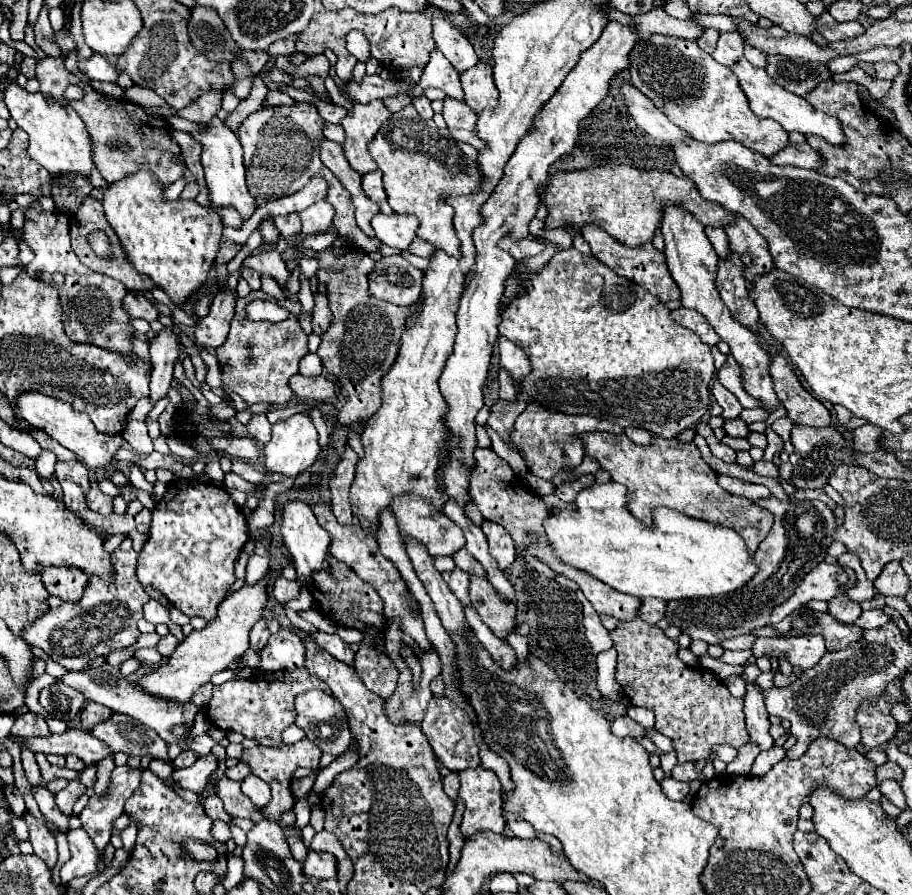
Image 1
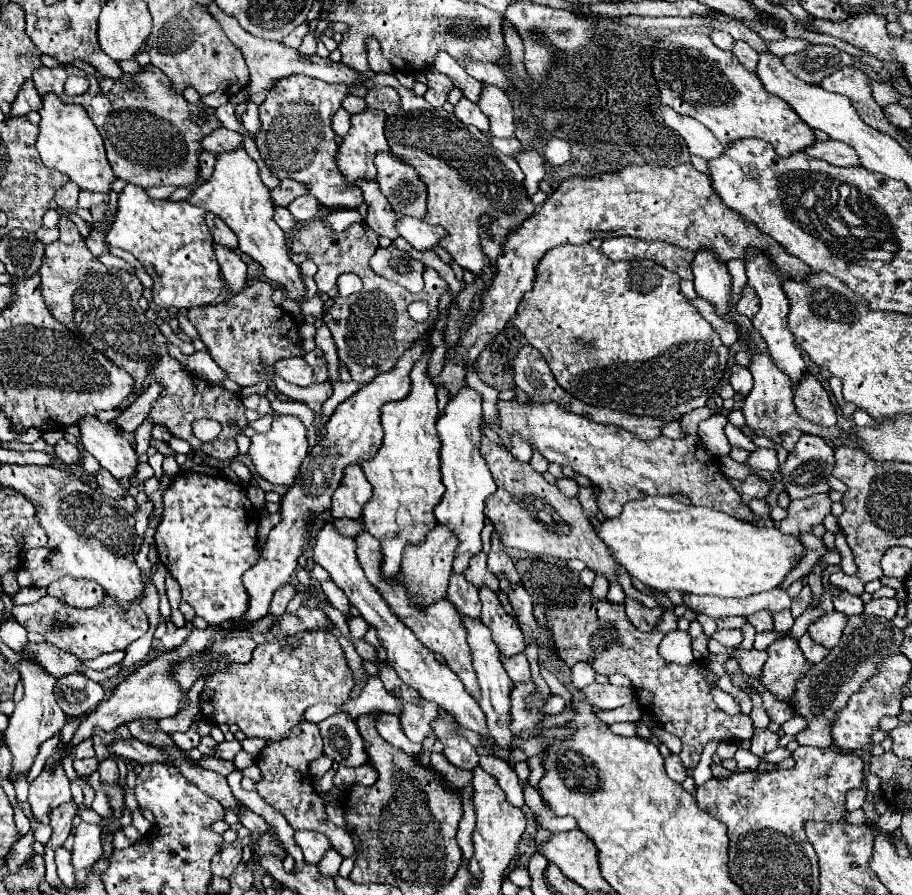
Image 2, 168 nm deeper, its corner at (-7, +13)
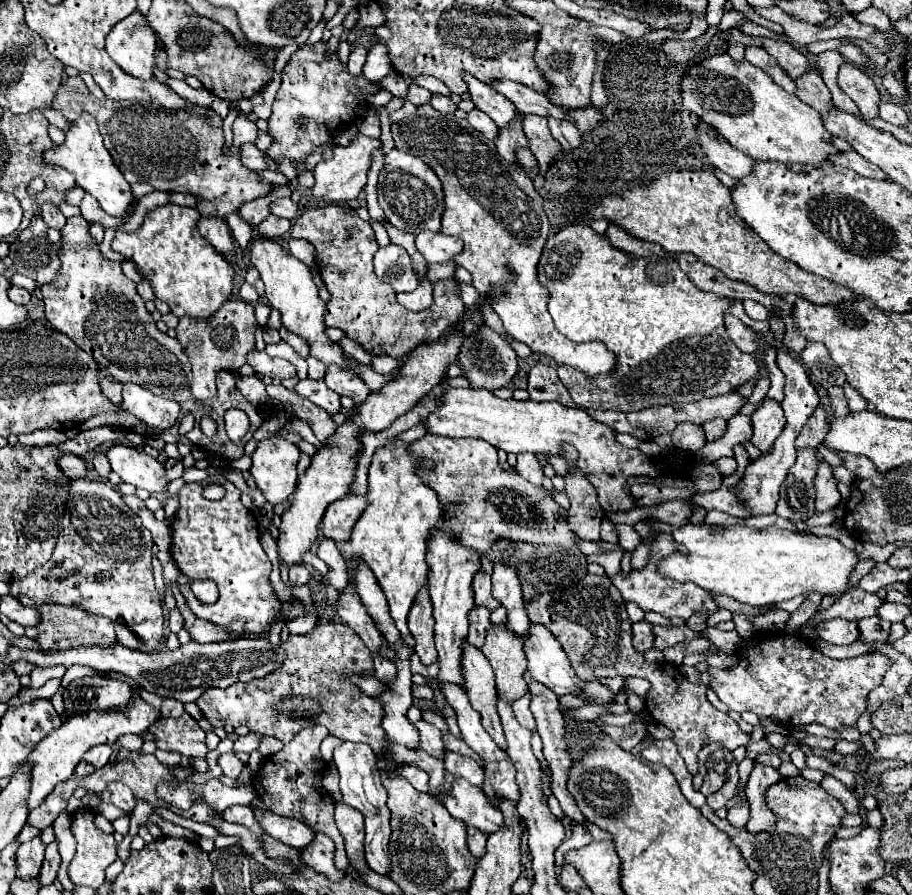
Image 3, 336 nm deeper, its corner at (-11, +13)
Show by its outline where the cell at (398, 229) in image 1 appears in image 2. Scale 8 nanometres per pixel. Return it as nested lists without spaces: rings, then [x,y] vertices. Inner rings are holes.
[[[401,216],[395,222],[397,232],[417,250],[431,250],[433,246],[439,244],[439,238],[445,234],[445,230],[441,226],[431,226],[419,218],[411,218],[411,216]]]

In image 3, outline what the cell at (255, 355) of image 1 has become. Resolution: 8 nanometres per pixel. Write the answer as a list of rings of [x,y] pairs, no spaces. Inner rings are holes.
[[[229,300],[225,302],[217,314],[213,314],[209,320],[195,320],[195,318],[179,318],[179,324],[175,328],[177,340],[183,344],[183,350],[191,362],[193,370],[193,382],[191,392],[195,398],[211,398],[215,394],[215,374],[219,370],[231,370],[235,372],[239,366],[245,364],[245,358],[251,350],[255,350],[255,330],[257,330],[253,304],[243,300]]]

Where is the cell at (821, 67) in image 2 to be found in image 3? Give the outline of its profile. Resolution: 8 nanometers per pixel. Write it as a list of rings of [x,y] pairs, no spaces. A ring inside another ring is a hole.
[[[809,72],[797,80],[797,98],[801,98],[805,104],[809,104],[813,110],[817,110],[821,116],[829,114],[835,106],[831,106],[831,94],[825,86],[821,74]]]

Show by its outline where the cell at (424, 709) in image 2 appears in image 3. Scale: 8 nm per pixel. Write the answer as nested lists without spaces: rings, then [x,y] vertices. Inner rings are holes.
[[[425,720],[415,722],[415,728],[419,730],[419,740],[421,740],[421,750],[435,758],[445,758],[445,748],[441,742],[441,730],[435,728],[433,724],[427,724]]]

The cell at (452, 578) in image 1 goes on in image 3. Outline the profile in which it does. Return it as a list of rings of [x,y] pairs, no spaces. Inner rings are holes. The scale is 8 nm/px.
[[[473,608],[469,614],[469,636],[467,642],[475,648],[481,648],[485,642],[485,634],[489,628],[489,610],[483,608]]]

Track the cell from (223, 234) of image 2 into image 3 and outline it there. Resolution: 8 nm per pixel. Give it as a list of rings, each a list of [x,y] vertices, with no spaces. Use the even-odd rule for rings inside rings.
[[[79,76],[69,78],[67,84],[61,84],[55,94],[53,108],[59,110],[69,124],[77,122],[81,110],[93,114],[107,150],[129,184],[147,182],[155,190],[195,194],[201,204],[197,209],[203,216],[225,218],[229,212],[237,210],[241,202],[267,196],[273,190],[273,184],[263,182],[255,170],[241,164],[238,147],[232,147],[229,154],[223,152],[225,138],[221,130],[221,116],[211,108],[195,110],[193,106],[193,110],[169,112],[161,106],[153,108],[141,102],[131,104],[99,100],[87,90]],[[207,118],[213,122],[213,126],[207,124]]]

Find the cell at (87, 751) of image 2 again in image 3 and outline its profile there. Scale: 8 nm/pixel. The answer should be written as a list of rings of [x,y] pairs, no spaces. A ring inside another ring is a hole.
[[[95,746],[95,748],[91,748],[85,756],[83,756],[83,760],[85,762],[91,762],[95,768],[103,768],[107,762],[109,762],[109,756],[113,754],[113,748],[111,746]]]

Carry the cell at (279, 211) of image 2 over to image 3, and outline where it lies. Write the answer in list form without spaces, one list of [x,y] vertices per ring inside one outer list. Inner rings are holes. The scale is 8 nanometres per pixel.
[[[269,216],[269,218],[265,218],[265,220],[257,226],[257,232],[259,232],[259,236],[263,236],[263,238],[277,238],[277,236],[283,236],[285,232],[289,232],[289,228],[291,228],[291,222],[289,222],[289,220]]]

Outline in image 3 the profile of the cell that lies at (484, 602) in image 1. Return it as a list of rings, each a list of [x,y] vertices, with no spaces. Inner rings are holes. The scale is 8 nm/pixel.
[[[491,624],[481,652],[495,670],[497,692],[501,698],[515,702],[527,694],[527,684],[523,680],[523,672],[527,670],[523,642],[511,638],[511,634],[507,634],[507,626]]]

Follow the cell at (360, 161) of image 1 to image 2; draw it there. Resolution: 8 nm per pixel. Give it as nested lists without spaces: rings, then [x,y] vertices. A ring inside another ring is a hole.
[[[365,108],[351,116],[351,132],[343,138],[337,154],[337,164],[347,176],[347,182],[355,184],[357,178],[375,178],[373,158],[377,152],[387,152],[383,110]]]

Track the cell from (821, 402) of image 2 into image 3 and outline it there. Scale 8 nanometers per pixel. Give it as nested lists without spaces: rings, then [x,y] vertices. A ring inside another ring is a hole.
[[[817,408],[815,414],[809,418],[809,422],[801,428],[797,440],[795,440],[795,448],[811,448],[811,450],[819,450],[821,442],[823,442],[823,434],[827,434],[827,418],[829,414],[823,408]]]

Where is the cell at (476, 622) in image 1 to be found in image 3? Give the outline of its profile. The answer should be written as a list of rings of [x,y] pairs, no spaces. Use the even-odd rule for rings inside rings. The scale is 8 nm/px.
[[[525,674],[525,682],[527,682],[527,686],[529,686],[529,694],[533,696],[531,698],[531,712],[533,712],[533,716],[535,716],[535,722],[537,722],[537,732],[539,732],[539,736],[541,736],[541,740],[543,740],[543,754],[545,754],[545,758],[547,758],[547,762],[549,762],[549,768],[551,768],[551,772],[553,772],[553,784],[551,784],[551,790],[553,790],[553,794],[557,796],[557,800],[559,800],[559,804],[561,804],[561,810],[565,812],[565,816],[567,818],[571,818],[571,820],[575,820],[575,822],[587,822],[585,820],[585,816],[581,814],[581,810],[577,810],[577,804],[575,804],[575,800],[573,800],[573,796],[569,794],[569,790],[567,790],[567,778],[569,778],[569,768],[571,768],[571,756],[569,756],[569,752],[565,752],[565,742],[563,742],[563,734],[565,734],[565,720],[563,720],[563,712],[559,710],[559,702],[557,702],[557,696],[551,692],[551,690],[547,690],[547,686],[543,686],[543,684],[539,684],[539,682],[535,682],[529,674]]]

